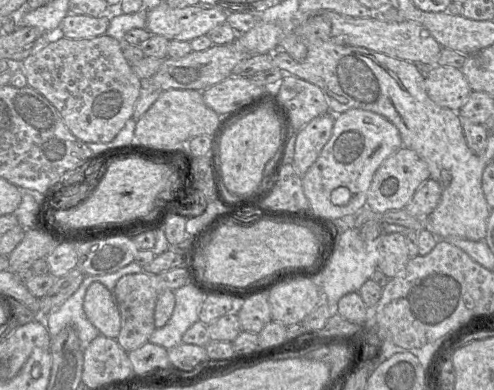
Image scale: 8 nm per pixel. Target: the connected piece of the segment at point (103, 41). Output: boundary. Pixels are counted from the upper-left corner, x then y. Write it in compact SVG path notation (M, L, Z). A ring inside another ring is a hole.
M106 34L93 39L59 38L31 54L20 64L28 86L43 95L58 110L71 133L84 143L112 141L132 118L142 89L142 80L125 59L121 42Z

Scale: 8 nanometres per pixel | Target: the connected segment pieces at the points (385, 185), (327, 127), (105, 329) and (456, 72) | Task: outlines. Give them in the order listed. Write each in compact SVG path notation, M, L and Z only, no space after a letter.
M401 147L385 159L375 171L367 192L367 207L374 212L403 209L419 186L429 178L430 172L426 162L415 151Z
M325 113L311 120L297 132L292 164L299 176L302 177L308 171L329 141L335 117L336 115Z
M92 283L86 291L83 308L90 322L100 334L116 339L121 329L121 318L113 292L102 283Z
M434 66L425 76L425 89L435 104L456 112L472 92L461 69L453 66Z

